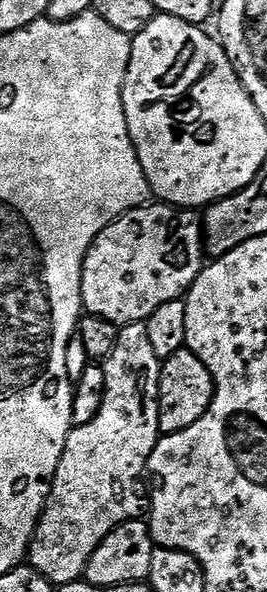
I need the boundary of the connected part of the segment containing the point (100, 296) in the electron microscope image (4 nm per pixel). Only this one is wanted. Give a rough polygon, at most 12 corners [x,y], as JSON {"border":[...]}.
{"border":[[147,203],[92,243],[82,307],[119,327],[185,298],[197,209]]}

